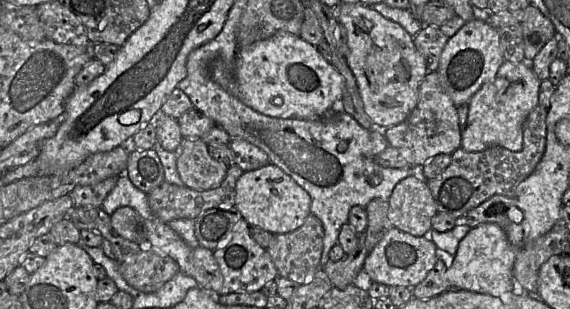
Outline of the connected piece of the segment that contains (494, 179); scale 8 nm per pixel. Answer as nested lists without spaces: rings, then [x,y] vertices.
[[[537,106],[523,125],[523,147],[518,152],[493,146],[481,152],[466,152],[459,148],[451,154],[451,163],[437,177],[428,181],[438,213],[457,219],[493,196],[514,197],[520,183],[528,178],[541,161],[547,141],[548,109]]]

